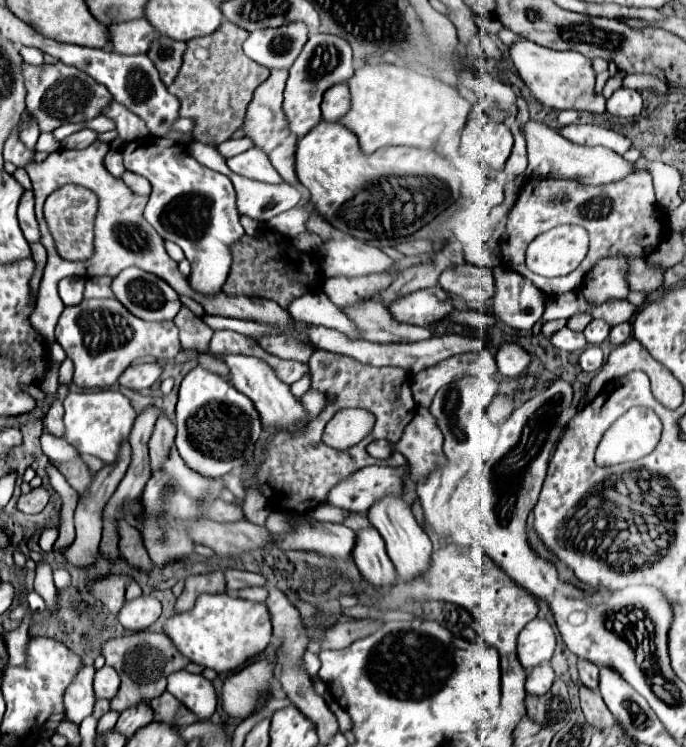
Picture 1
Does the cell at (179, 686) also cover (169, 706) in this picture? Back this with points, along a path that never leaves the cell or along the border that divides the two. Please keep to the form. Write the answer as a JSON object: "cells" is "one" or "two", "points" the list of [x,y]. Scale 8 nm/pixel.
{"cells":"two","points":[[166,690],[171,692],[171,695],[176,697],[187,709],[190,709],[197,716],[198,720]]}

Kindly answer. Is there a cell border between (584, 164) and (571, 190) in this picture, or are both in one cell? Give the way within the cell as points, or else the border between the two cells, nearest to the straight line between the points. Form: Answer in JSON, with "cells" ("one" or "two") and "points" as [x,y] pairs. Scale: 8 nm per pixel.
{"cells":"two","points":[[534,177],[544,179],[549,177],[567,178],[568,180],[577,180],[580,184],[587,185],[588,187],[597,187],[620,181]]}

